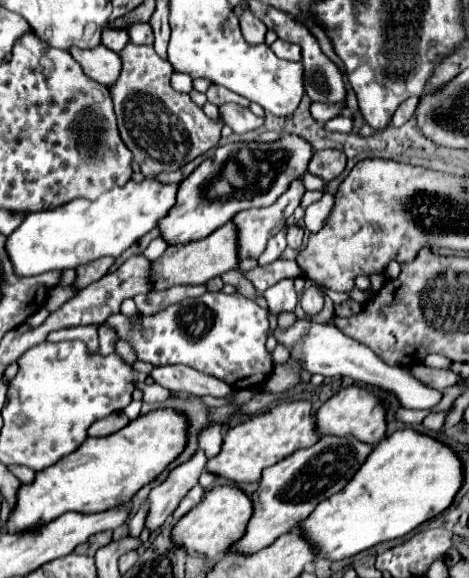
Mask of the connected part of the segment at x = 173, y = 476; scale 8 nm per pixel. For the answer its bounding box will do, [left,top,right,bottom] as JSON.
[146,450,206,532]

